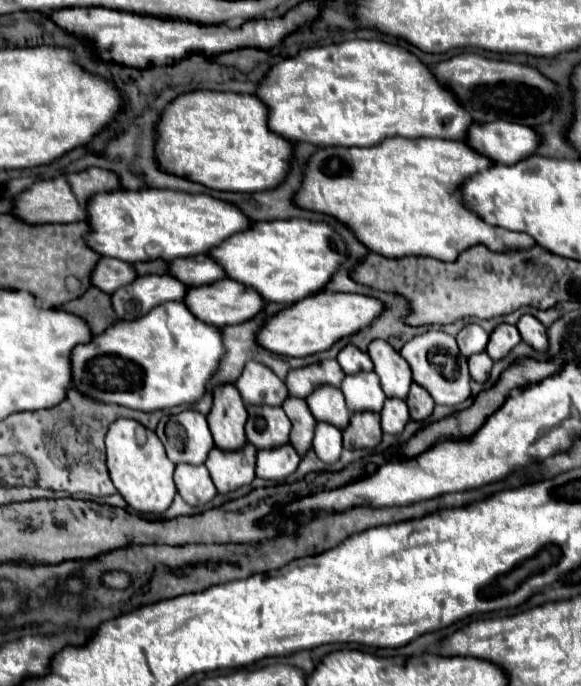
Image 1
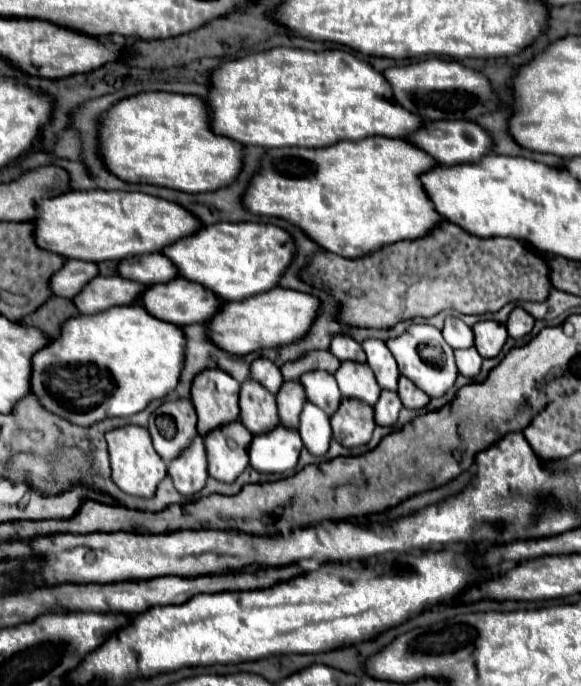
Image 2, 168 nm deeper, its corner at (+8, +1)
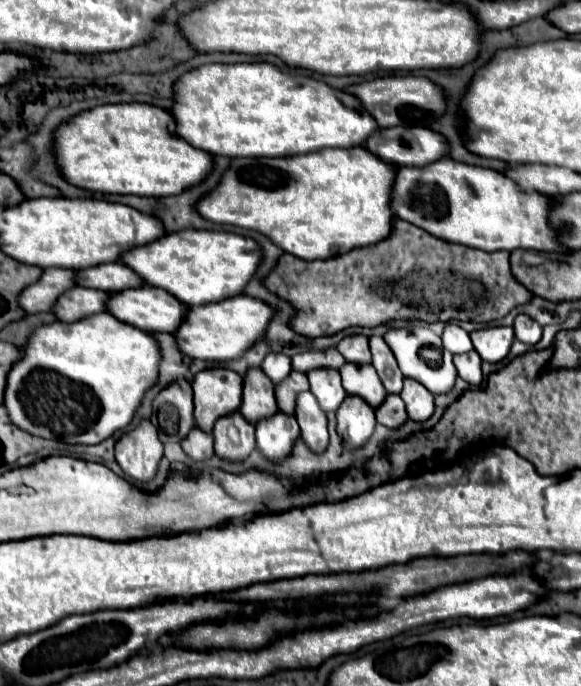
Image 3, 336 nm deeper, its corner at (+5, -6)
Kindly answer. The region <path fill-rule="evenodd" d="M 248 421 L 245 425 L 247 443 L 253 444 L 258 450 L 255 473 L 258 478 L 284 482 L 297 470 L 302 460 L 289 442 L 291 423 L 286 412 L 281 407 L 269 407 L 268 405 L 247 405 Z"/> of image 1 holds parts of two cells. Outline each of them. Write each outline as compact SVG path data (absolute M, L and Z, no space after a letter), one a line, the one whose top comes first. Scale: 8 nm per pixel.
M249 404L247 413L247 443L253 444L258 451L276 448L289 442L291 423L281 407Z
M290 442L258 451L255 473L258 478L284 482L297 470L302 457Z

